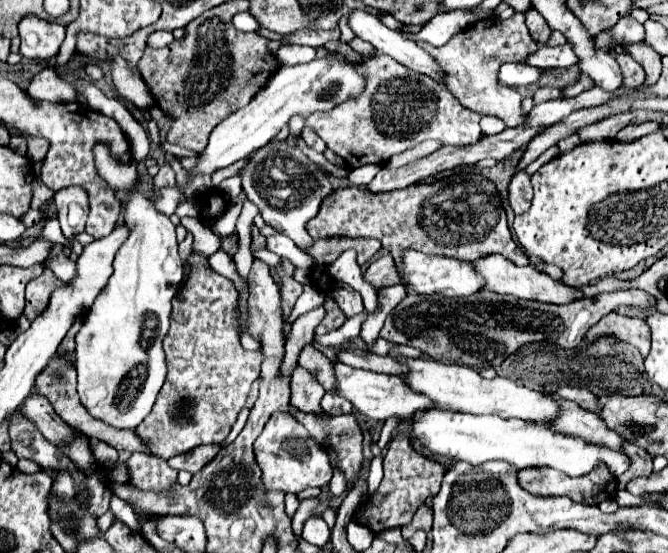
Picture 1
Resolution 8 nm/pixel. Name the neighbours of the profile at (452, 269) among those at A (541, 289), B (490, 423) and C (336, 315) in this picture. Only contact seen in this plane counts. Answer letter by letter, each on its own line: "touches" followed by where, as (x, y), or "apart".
A: touches (477, 274)
B: apart
C: apart

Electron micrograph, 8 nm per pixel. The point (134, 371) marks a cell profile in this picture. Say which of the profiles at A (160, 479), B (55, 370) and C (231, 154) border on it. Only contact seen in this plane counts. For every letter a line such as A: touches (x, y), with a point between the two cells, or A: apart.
A: apart
B: touches (89, 411)
C: touches (157, 208)

